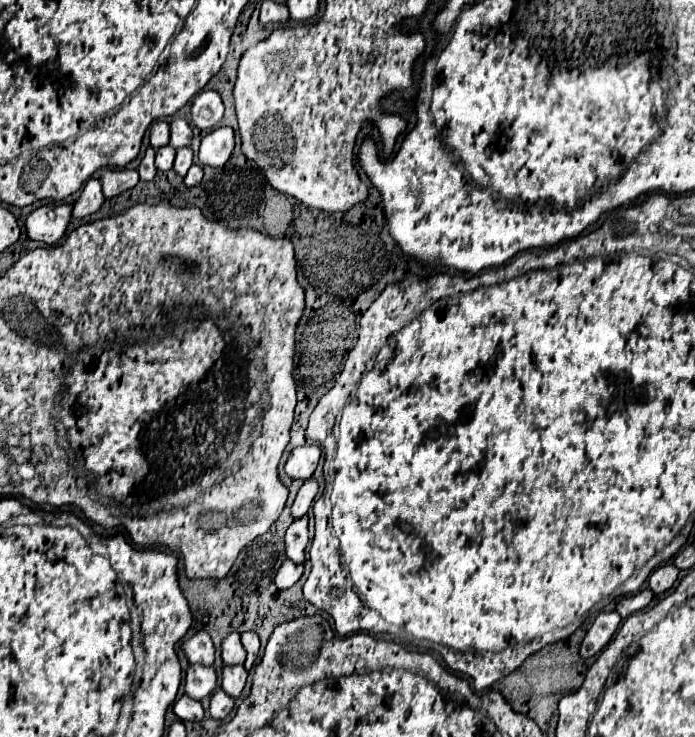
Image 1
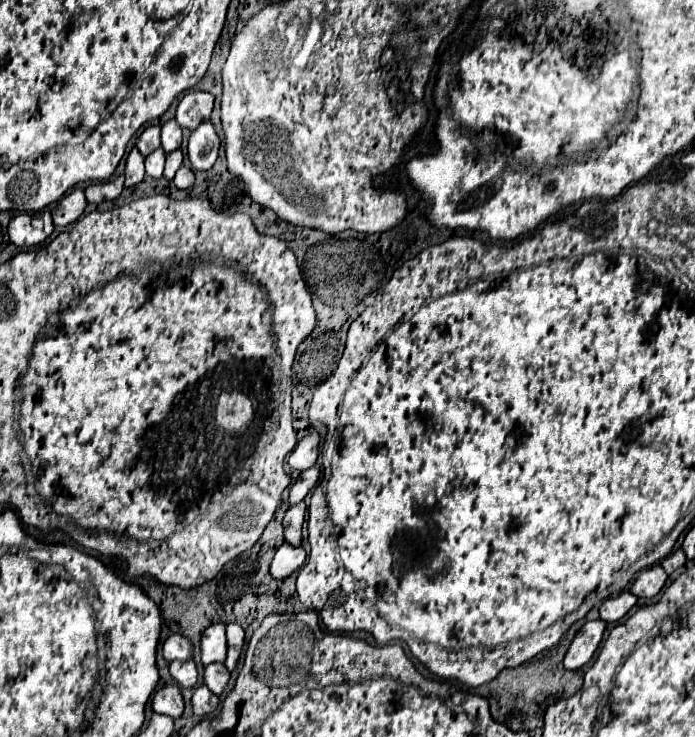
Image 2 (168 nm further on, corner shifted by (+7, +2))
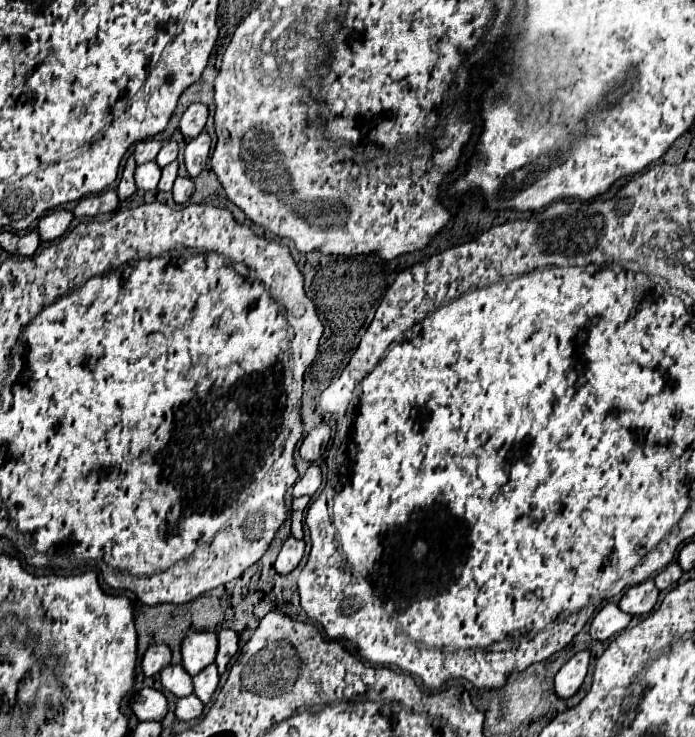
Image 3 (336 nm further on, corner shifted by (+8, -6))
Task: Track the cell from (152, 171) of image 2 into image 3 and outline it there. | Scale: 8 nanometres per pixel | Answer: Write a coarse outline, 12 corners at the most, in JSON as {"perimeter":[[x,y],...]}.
{"perimeter":[[146,162],[136,168],[136,186],[154,190],[160,166]]}

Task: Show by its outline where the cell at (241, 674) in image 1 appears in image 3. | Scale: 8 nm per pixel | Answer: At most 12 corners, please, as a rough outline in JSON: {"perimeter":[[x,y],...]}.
{"perimeter":[[216,664],[194,676],[194,694],[208,704],[220,682]]}

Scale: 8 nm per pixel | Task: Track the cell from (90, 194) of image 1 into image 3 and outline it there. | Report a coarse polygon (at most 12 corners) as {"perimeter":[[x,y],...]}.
{"perimeter":[[56,210],[38,222],[44,242],[60,238],[74,214]]}

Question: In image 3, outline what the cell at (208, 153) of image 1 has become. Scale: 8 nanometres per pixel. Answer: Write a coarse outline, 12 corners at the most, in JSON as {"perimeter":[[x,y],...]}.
{"perimeter":[[200,132],[186,144],[184,160],[192,178],[206,168],[210,136]]}

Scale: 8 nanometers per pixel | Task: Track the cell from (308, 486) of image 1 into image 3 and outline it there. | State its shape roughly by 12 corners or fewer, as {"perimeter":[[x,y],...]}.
{"perimeter":[[310,464],[292,496],[314,496],[322,484],[320,468]]}

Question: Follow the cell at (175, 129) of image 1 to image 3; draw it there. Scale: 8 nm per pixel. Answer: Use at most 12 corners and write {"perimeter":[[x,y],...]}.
{"perimeter":[[164,142],[156,164],[164,168],[178,156],[178,144]]}

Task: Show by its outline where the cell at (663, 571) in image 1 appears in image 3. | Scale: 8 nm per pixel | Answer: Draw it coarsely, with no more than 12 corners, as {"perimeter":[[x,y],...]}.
{"perimeter":[[652,580],[632,586],[620,608],[632,616],[648,614],[658,600]]}

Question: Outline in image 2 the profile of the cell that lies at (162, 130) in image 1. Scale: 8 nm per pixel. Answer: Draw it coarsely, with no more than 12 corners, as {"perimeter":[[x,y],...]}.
{"perimeter":[[147,126],[137,138],[137,148],[149,156],[161,146],[159,126]]}

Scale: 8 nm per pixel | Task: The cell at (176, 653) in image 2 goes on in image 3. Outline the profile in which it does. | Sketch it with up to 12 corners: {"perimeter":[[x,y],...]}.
{"perimeter":[[154,644],[142,658],[146,676],[158,674],[172,662],[166,644]]}

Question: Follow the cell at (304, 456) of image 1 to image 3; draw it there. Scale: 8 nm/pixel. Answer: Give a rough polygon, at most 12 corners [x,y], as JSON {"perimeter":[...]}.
{"perimeter":[[328,424],[316,426],[300,446],[300,458],[316,462],[330,440]]}

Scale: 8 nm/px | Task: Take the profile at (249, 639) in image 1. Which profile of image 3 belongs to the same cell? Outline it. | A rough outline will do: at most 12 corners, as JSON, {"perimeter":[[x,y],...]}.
{"perimeter":[[234,630],[218,632],[216,666],[220,674],[238,652]]}

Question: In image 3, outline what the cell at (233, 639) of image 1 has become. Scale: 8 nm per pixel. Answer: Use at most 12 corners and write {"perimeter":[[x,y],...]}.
{"perimeter":[[190,632],[182,640],[190,676],[216,660],[216,632]]}

